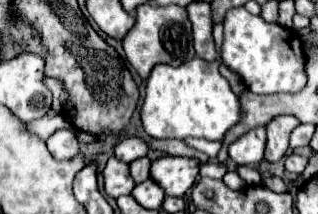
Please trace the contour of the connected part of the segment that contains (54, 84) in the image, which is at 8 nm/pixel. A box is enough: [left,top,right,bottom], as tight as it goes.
[44,78,68,114]

